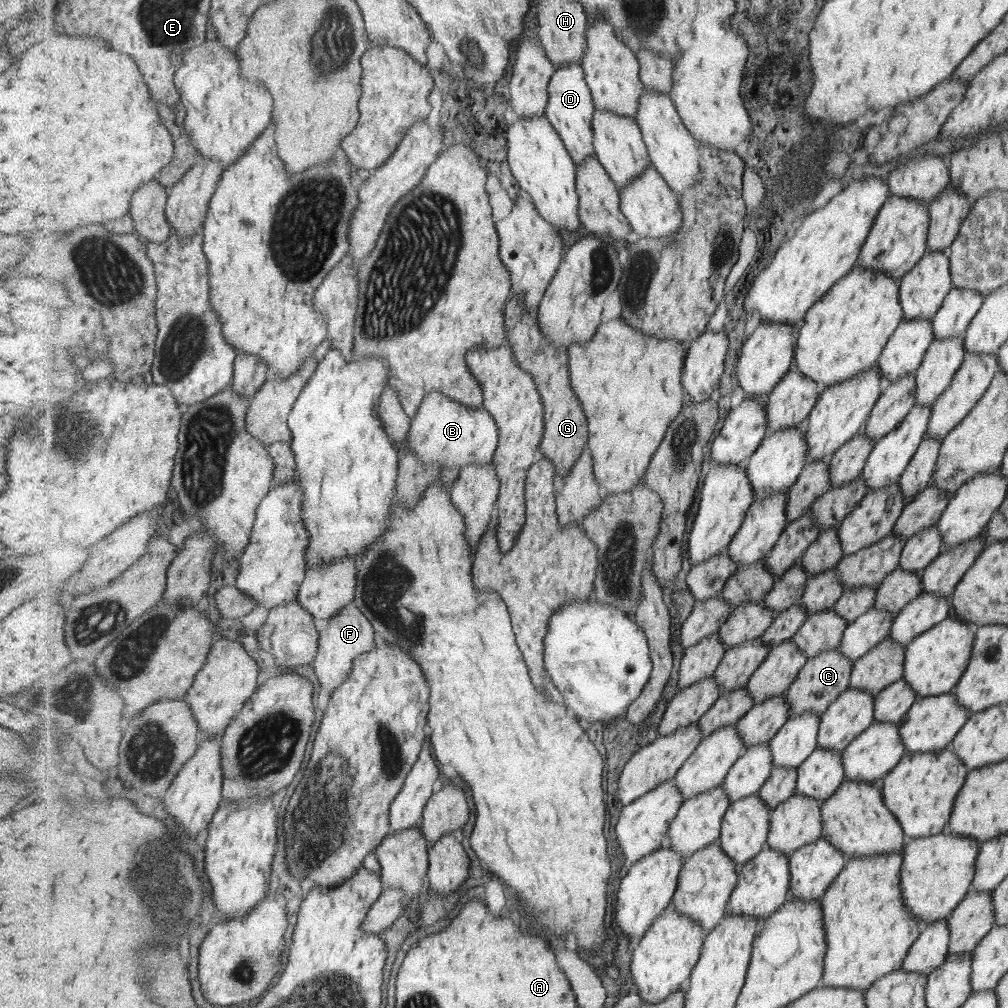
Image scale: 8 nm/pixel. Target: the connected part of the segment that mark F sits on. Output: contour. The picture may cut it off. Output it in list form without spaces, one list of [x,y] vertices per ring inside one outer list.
[[[353,602],[345,609],[341,609],[334,617],[331,617],[328,622],[323,619],[316,620],[318,625],[319,634],[322,636],[319,641],[318,656],[313,662],[313,670],[319,680],[320,688],[325,688],[327,692],[332,694],[346,681],[348,674],[354,668],[354,660],[363,653],[369,652],[374,649],[376,645],[376,630],[370,619],[367,618],[366,614]]]

